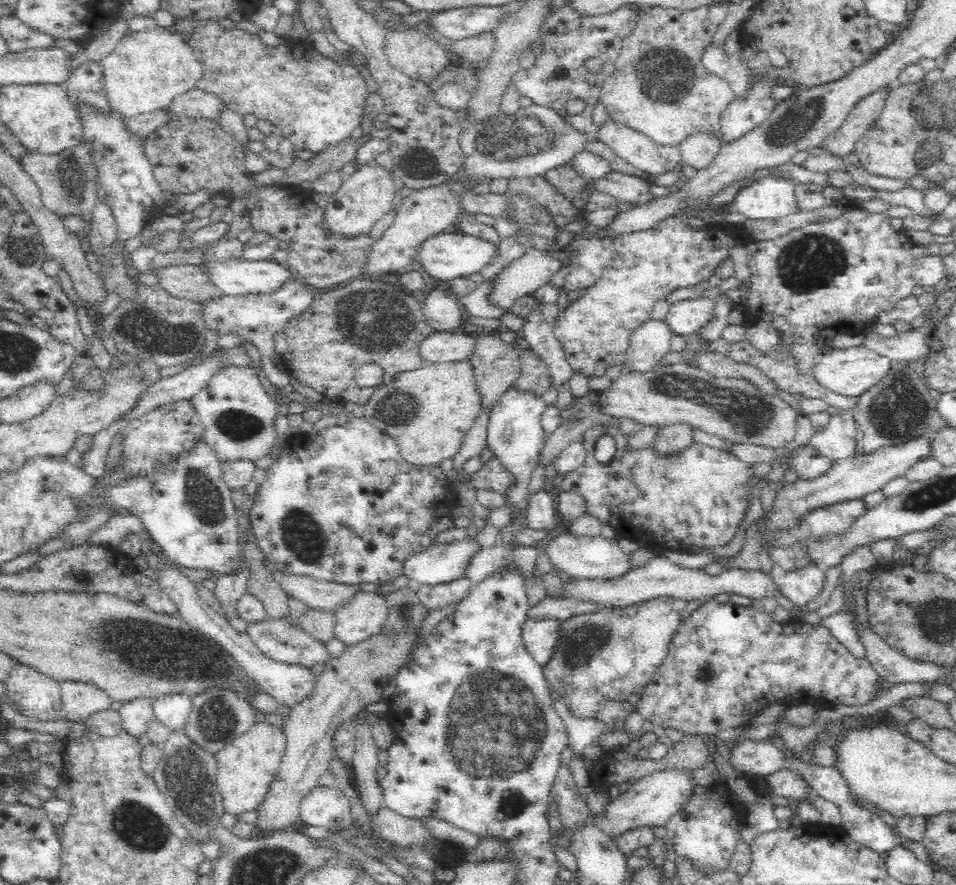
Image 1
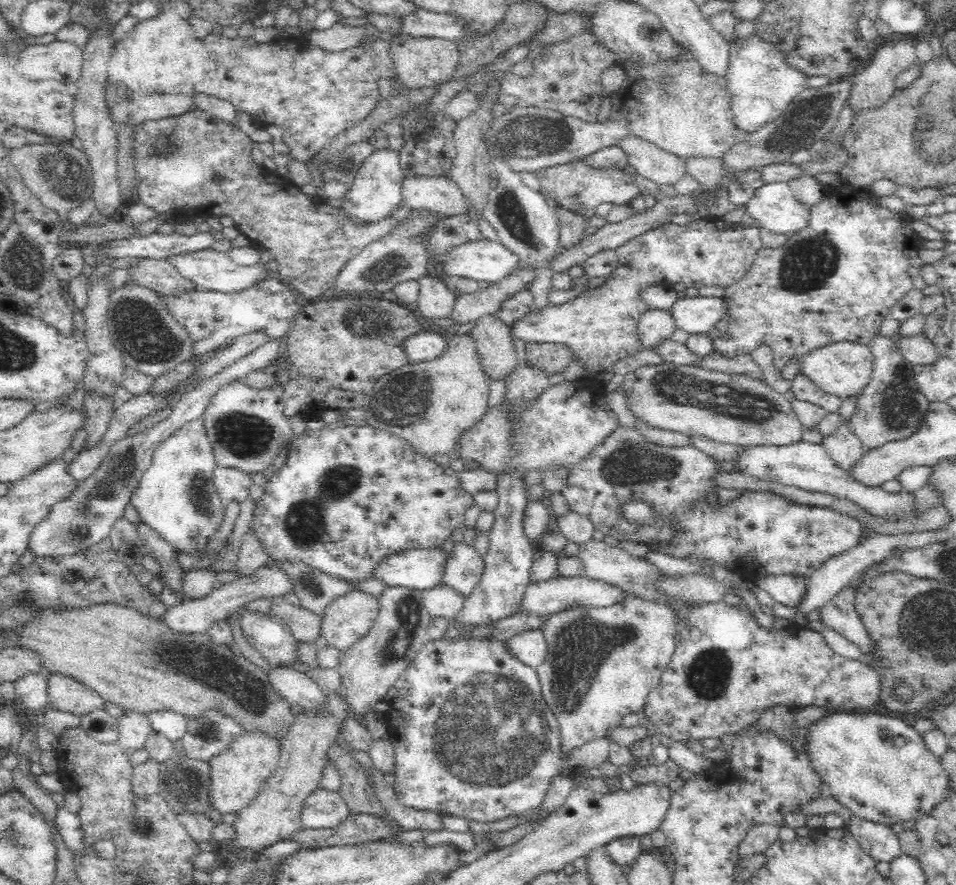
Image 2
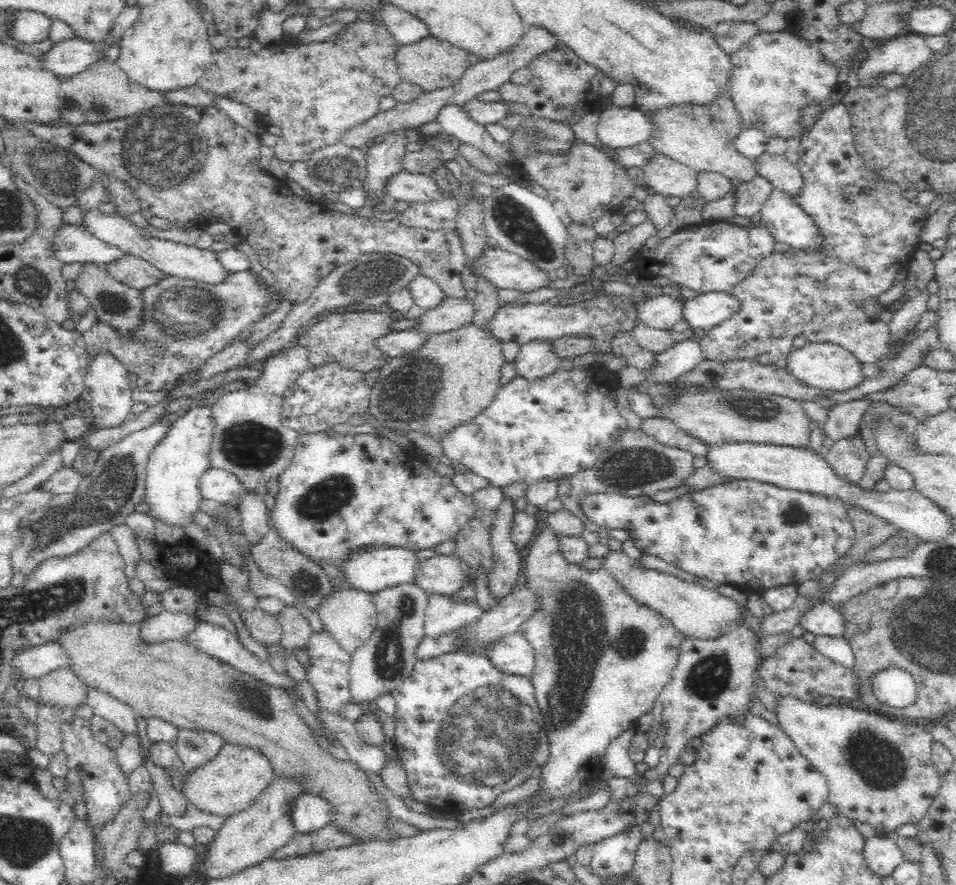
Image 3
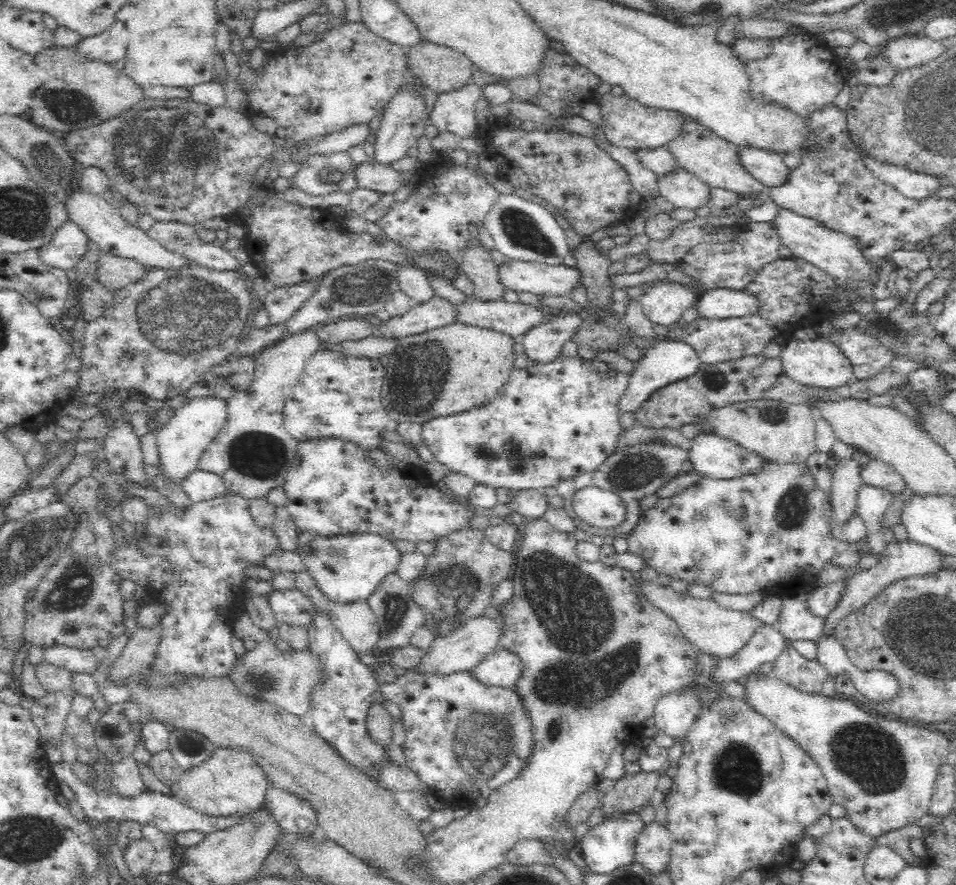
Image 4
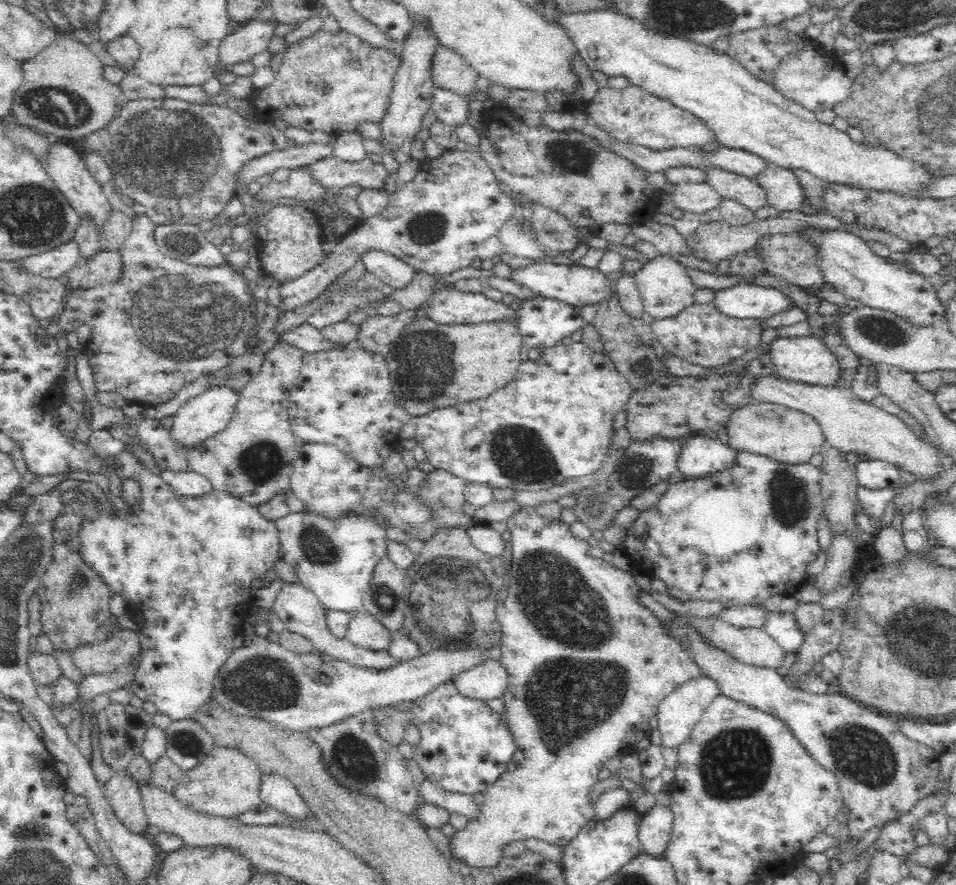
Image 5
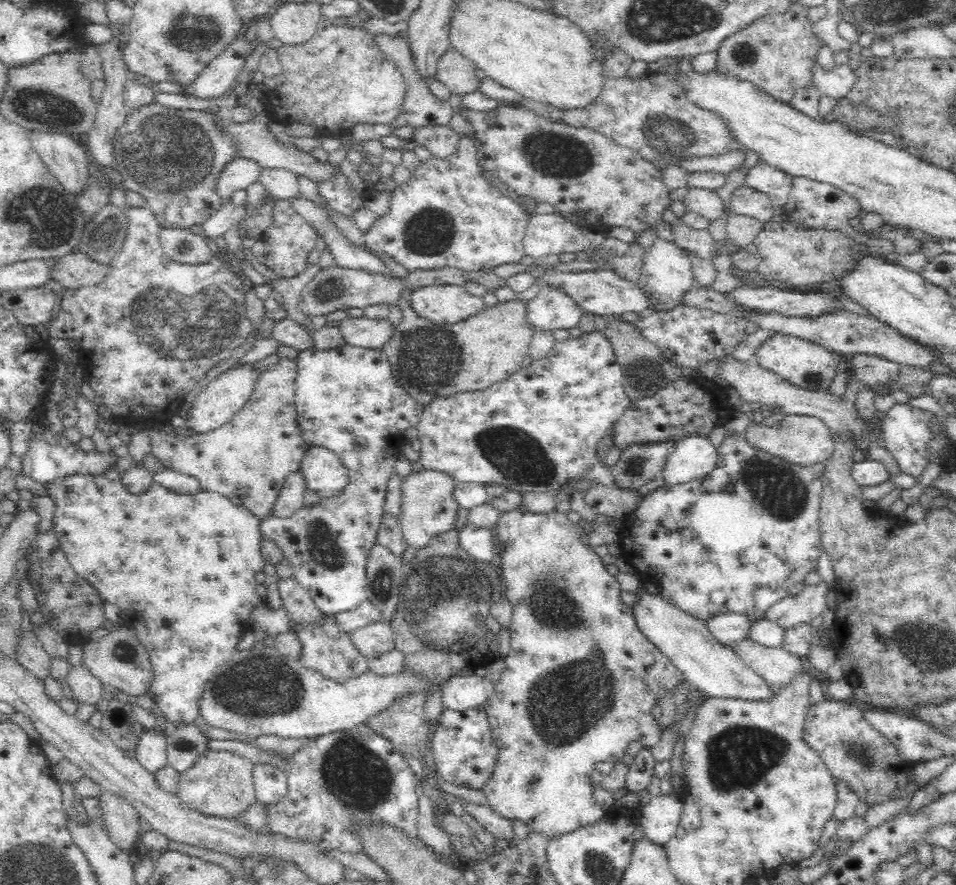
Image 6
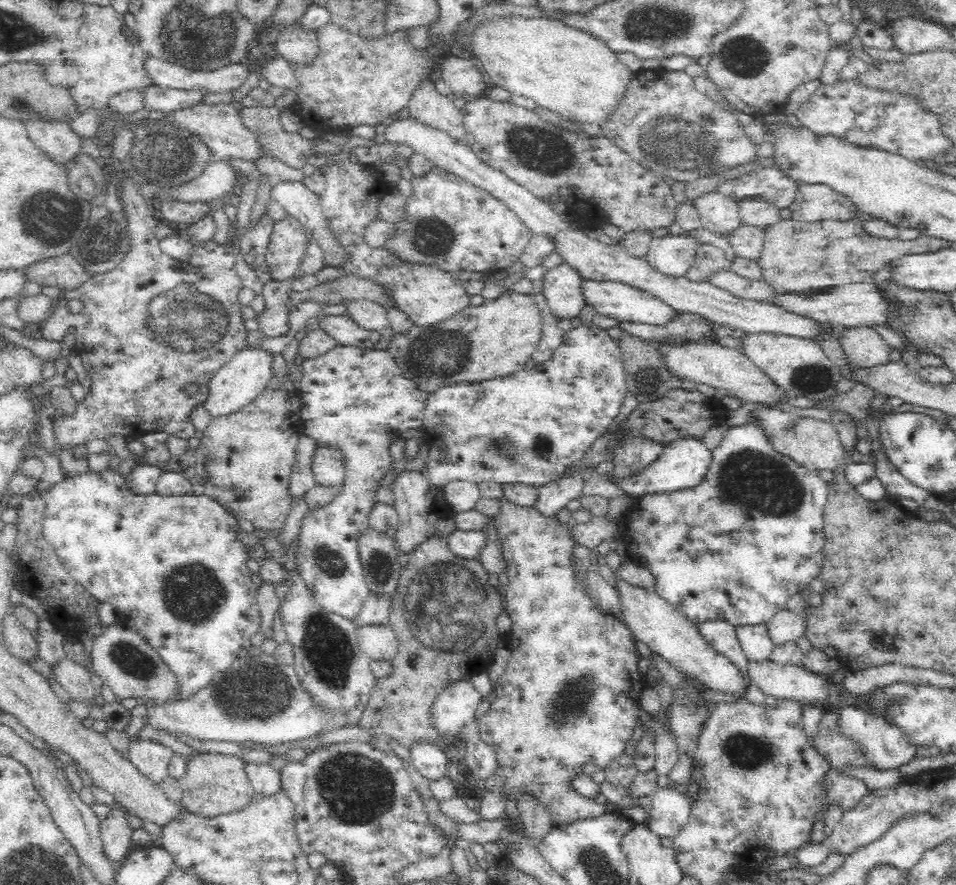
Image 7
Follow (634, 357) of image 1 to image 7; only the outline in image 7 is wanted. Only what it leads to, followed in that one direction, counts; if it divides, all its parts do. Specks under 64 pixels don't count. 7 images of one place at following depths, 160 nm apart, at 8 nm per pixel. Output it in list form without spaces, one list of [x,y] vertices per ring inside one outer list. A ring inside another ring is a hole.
[[[683,234],[654,237],[649,244],[645,259],[650,268],[670,278],[689,277],[695,259],[697,240]]]

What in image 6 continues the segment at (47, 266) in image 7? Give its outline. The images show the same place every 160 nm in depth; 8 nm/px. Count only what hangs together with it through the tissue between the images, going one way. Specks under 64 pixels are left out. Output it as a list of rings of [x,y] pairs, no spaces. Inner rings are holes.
[[[72,252],[58,257],[56,270],[50,274],[52,280],[60,282],[63,290],[100,284],[110,270],[110,263],[92,259],[82,252]]]

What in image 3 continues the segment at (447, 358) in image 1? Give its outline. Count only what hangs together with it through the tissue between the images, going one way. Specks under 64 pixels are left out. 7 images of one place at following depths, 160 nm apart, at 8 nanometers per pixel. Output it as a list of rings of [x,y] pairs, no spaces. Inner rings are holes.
[[[414,328],[393,331],[376,340],[376,346],[390,358],[403,357],[406,354],[422,349],[429,334]]]

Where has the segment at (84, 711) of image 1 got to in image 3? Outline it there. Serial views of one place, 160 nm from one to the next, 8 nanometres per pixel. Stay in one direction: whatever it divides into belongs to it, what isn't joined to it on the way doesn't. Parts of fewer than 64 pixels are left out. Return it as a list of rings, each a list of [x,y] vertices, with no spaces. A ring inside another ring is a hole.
[[[58,668],[37,679],[40,685],[39,703],[50,708],[74,709],[84,704],[89,686],[69,668]]]

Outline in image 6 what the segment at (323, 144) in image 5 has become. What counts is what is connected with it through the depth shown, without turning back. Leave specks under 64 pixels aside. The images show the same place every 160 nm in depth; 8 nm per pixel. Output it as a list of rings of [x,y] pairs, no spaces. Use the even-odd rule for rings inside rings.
[[[241,157],[230,162],[230,165],[226,165],[218,178],[218,194],[223,199],[228,199],[237,190],[246,189],[250,184],[258,181],[262,170],[264,166],[250,158]]]

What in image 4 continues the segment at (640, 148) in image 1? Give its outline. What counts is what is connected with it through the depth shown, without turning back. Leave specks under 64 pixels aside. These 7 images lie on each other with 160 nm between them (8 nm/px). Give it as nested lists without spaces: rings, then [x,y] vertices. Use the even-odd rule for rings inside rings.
[[[683,168],[657,175],[657,185],[659,194],[676,207],[696,210],[708,205],[710,186]]]

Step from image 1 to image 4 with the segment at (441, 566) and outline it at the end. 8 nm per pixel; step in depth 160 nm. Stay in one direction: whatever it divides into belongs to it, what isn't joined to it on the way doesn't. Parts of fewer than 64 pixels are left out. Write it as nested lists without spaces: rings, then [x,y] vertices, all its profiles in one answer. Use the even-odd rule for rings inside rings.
[[[297,534],[298,551],[304,570],[316,579],[318,587],[338,602],[356,602],[367,599],[377,588],[380,582],[388,574],[394,574],[400,566],[403,552],[400,552],[394,543],[378,536],[377,534],[348,534],[348,536],[336,536],[336,538],[317,538],[311,534]]]

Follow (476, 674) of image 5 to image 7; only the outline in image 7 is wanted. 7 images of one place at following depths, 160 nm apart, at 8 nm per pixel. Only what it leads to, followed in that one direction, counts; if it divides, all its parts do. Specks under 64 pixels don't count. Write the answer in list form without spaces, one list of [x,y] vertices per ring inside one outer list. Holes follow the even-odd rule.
[[[459,680],[448,684],[432,704],[434,725],[442,736],[458,740],[463,726],[468,719],[474,718],[478,704],[482,702],[480,692],[472,682]]]

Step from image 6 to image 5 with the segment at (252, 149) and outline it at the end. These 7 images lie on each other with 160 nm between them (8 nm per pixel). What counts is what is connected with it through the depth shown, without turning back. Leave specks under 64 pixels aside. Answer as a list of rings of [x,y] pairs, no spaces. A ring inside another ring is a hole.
[[[334,156],[320,163],[308,165],[318,183],[326,186],[326,198],[346,186],[360,186],[365,189],[382,190],[388,182],[389,172],[382,164],[375,164],[368,157],[361,162],[345,162]]]

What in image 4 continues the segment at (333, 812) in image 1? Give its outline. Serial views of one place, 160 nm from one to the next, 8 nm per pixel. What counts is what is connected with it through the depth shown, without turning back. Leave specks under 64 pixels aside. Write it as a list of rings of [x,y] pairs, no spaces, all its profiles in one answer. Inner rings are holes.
[[[271,787],[266,790],[265,802],[286,833],[290,835],[319,833],[318,813],[306,799]]]

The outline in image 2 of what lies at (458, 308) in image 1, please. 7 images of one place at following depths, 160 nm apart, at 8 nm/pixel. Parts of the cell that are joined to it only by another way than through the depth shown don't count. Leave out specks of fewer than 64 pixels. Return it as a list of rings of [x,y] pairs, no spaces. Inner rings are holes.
[[[432,273],[418,279],[419,295],[414,305],[418,315],[440,320],[449,318],[454,310],[457,294],[450,291],[440,278]]]

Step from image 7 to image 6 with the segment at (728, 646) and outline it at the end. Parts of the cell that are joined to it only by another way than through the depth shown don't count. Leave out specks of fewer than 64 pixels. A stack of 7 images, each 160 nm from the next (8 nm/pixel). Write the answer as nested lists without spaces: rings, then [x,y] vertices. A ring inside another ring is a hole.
[[[726,611],[712,615],[704,623],[714,638],[724,646],[729,646],[729,644],[747,638],[755,621],[748,614]]]

